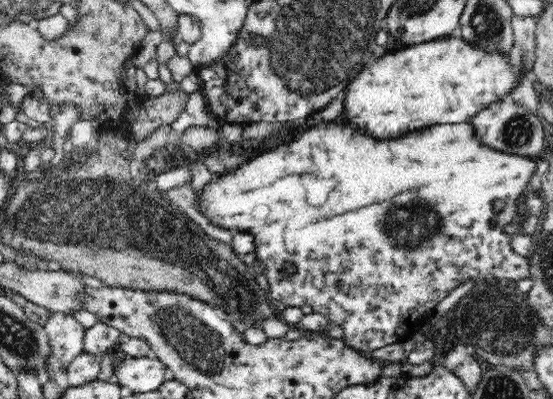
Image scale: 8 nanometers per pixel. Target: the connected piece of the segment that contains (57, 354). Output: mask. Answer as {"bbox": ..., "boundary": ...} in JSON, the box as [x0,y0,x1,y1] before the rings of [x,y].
{"bbox":[43,312,86,376],"boundary":[[[51,312],[43,326],[48,333],[53,352],[48,369],[48,374],[53,376],[69,366],[84,351],[86,329],[71,314],[63,312]]]}

